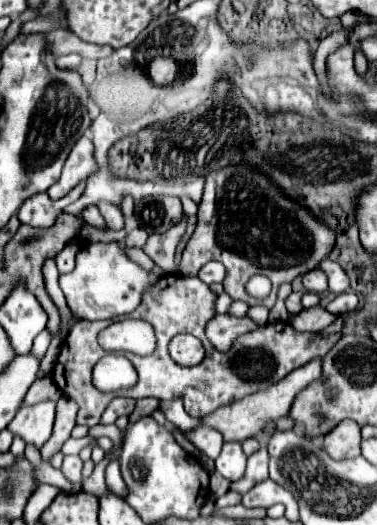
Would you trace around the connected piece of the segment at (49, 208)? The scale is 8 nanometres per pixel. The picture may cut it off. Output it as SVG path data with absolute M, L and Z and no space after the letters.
M84 182L78 184L72 192L68 192L68 194L66 194L64 198L60 198L58 202L50 200L50 198L46 196L46 192L44 192L44 194L36 194L36 196L28 198L28 200L20 206L20 210L18 210L16 216L18 216L18 220L20 220L22 224L34 226L34 228L50 228L50 224L56 222L56 218L64 212L64 208L82 196L84 186L86 186Z

